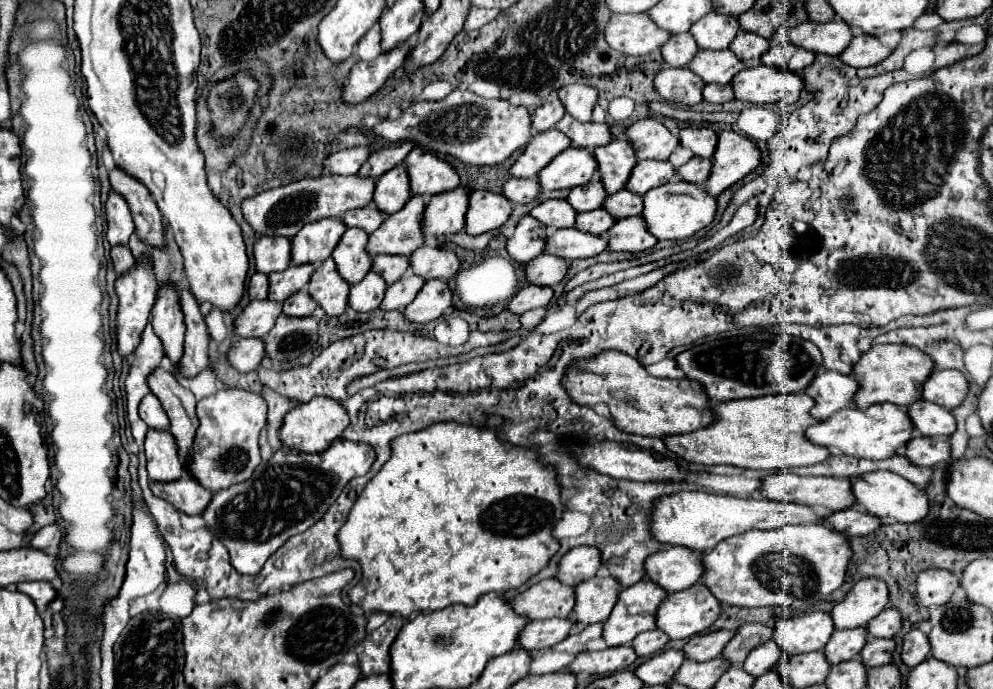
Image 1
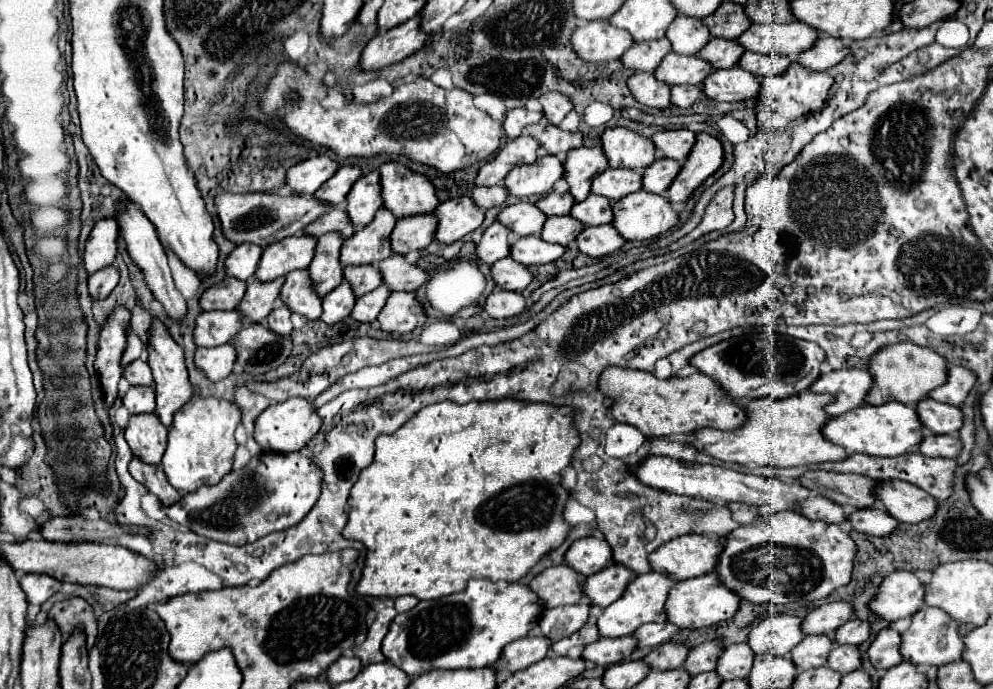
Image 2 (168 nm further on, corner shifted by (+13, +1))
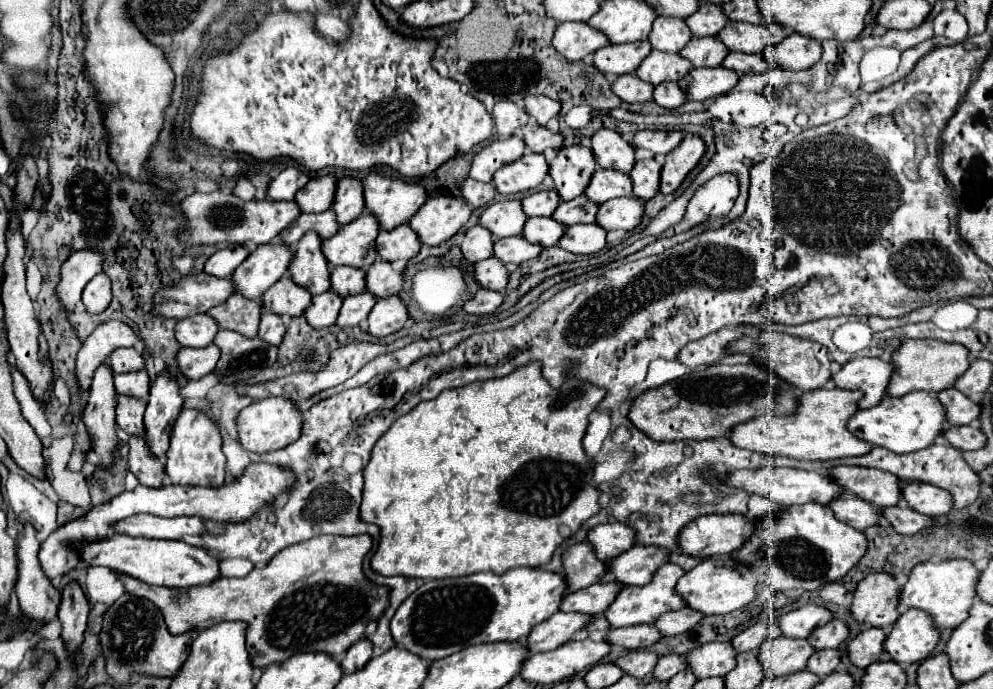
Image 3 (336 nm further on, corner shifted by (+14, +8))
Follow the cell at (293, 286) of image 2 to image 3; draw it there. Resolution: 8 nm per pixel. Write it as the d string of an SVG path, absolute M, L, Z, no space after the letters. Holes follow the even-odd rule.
M287 274L263 294L263 308L281 316L301 316L311 306L311 298L313 296Z

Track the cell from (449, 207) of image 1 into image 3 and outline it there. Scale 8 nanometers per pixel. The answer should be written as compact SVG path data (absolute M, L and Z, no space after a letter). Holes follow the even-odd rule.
M401 224L393 230L381 230L377 236L377 252L383 260L409 260L413 258L421 248L419 236L409 228L409 224Z

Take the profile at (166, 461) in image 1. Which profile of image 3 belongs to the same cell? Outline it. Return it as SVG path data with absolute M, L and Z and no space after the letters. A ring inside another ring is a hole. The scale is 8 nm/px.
M127 396L117 398L117 426L127 432L129 436L145 438L145 424L143 424L143 412L145 412L147 400L133 400Z

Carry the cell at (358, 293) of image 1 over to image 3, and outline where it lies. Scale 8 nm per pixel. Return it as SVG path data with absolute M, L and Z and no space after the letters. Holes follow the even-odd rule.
M333 290L313 296L313 304L309 310L305 310L305 318L313 328L327 328L337 320L341 304L343 304L343 298L337 296L337 292Z

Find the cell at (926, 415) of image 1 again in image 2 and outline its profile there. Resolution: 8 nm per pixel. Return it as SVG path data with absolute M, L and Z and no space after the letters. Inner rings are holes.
M924 399L916 405L916 411L920 415L920 421L924 423L926 429L934 433L944 433L944 435L956 435L964 423L964 415L960 407L940 403L934 399Z

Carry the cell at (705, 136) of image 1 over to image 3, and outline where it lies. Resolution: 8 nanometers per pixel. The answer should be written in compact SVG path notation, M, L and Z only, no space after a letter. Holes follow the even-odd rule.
M641 130L635 134L633 144L635 148L647 148L653 154L669 154L681 144L683 136L681 130Z

